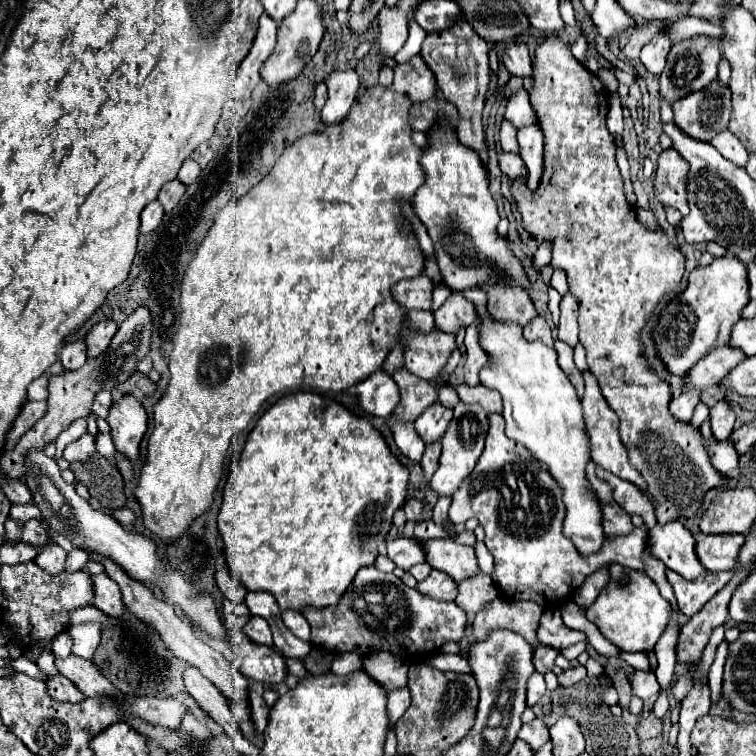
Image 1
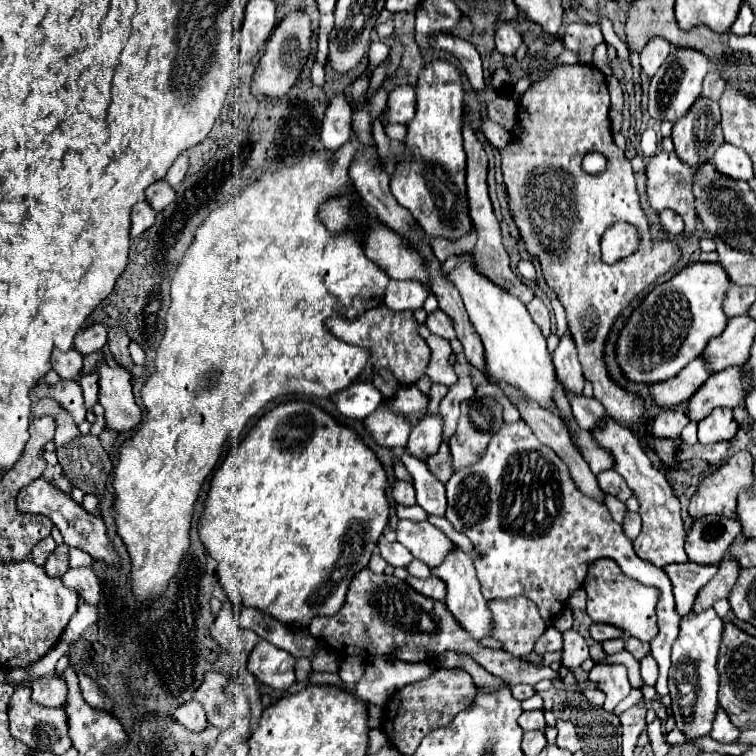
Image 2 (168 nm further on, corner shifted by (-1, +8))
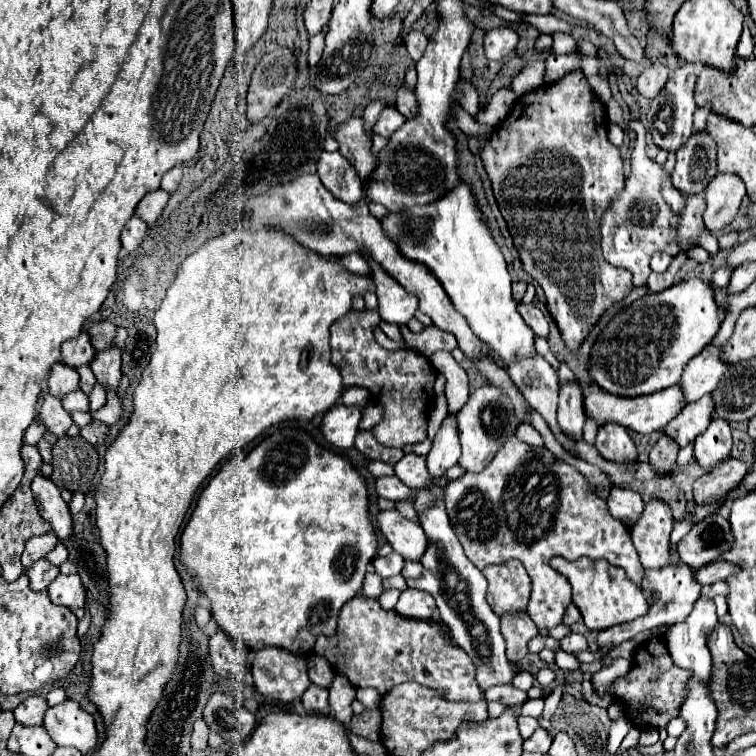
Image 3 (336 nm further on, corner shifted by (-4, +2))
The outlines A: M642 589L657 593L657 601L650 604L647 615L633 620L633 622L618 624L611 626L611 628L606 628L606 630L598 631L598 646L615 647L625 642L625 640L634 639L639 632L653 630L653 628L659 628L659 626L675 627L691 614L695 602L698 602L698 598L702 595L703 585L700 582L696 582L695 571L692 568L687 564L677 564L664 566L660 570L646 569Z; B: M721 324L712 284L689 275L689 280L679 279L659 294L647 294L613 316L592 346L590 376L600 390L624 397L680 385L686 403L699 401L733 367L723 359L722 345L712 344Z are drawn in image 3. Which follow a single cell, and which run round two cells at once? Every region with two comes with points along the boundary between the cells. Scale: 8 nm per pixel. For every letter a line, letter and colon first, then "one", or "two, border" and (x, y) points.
A: one
B: two, border (711, 343), (704, 347), (684, 367), (678, 382), (679, 384)

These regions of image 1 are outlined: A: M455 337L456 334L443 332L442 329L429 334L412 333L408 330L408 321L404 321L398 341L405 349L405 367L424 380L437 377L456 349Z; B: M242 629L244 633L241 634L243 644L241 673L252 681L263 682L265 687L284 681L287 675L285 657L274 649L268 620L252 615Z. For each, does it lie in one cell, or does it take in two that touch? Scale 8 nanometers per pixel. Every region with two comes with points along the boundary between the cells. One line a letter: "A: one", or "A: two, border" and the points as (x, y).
A: one
B: two, border (244, 632), (254, 643), (273, 647)

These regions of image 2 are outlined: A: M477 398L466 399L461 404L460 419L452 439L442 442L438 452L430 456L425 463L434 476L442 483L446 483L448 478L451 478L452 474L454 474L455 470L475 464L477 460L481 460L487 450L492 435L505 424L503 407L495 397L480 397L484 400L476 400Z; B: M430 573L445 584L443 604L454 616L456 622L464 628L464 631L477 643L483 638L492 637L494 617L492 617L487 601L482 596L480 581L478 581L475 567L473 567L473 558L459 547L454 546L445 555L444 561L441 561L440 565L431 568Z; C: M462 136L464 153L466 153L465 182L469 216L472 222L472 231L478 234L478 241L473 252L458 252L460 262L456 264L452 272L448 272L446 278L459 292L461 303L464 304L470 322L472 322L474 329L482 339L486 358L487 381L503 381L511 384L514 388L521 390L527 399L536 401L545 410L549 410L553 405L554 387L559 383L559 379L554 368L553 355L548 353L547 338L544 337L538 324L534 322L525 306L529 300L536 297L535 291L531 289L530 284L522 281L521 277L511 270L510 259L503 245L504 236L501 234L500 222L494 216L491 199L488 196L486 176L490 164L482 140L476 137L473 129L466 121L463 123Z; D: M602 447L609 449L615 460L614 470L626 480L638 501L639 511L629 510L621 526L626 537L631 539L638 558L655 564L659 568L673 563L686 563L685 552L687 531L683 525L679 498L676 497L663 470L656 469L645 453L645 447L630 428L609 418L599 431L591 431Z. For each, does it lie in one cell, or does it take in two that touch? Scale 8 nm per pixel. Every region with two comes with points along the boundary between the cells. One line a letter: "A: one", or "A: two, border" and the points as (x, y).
A: two, border (447, 442), (446, 445), (455, 469)
B: one
C: two, border (473, 252), (472, 256), (475, 266), (489, 279), (517, 297), (524, 305)
D: two, border (638, 511), (641, 519), (641, 529), (633, 541)

